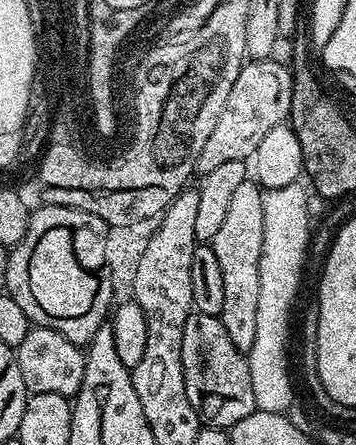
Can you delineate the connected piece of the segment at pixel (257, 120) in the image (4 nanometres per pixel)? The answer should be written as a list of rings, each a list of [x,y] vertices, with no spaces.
[[[271,59],[267,61],[249,60],[238,71],[230,95],[226,95],[226,107],[210,131],[202,151],[196,160],[195,172],[203,175],[214,171],[214,167],[227,161],[247,162],[252,152],[262,143],[262,138],[270,132],[270,127],[283,125],[292,111],[292,74],[287,64]]]

